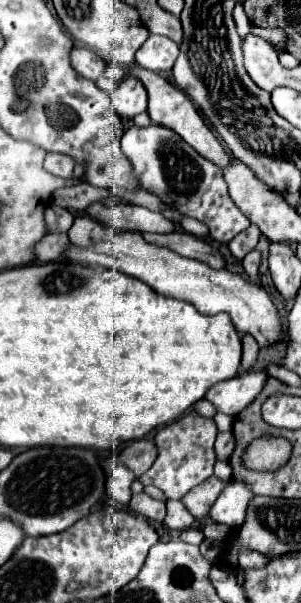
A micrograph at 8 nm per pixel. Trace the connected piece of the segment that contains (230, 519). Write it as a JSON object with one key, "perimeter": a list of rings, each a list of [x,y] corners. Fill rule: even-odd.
{"perimeter":[[[231,480],[227,488],[223,488],[223,492],[219,494],[213,508],[209,510],[209,516],[215,522],[227,524],[231,528],[239,528],[239,524],[243,524],[243,516],[247,516],[247,504],[253,498],[255,494],[251,492],[251,488],[247,488],[247,484],[239,484],[239,480]]]}

